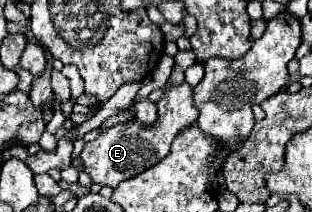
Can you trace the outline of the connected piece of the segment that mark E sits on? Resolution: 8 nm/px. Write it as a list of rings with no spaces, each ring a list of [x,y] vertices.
[[[189,83],[167,89],[167,93],[157,103],[159,119],[153,127],[145,127],[139,121],[131,121],[125,125],[115,125],[115,127],[107,129],[95,141],[85,143],[85,149],[81,151],[81,159],[83,159],[85,171],[89,173],[93,183],[117,187],[121,181],[131,179],[133,175],[139,175],[141,167],[153,167],[161,159],[165,159],[165,155],[169,155],[169,151],[171,151],[173,139],[181,131],[197,125],[199,115],[197,115],[197,109],[193,105],[191,91],[193,89]]]

